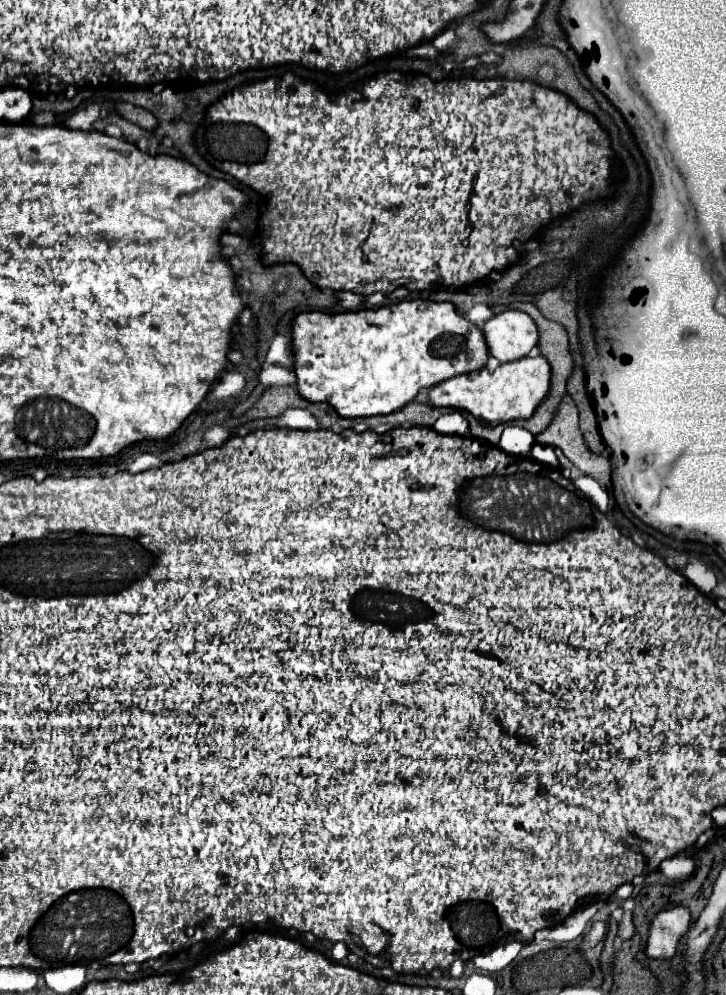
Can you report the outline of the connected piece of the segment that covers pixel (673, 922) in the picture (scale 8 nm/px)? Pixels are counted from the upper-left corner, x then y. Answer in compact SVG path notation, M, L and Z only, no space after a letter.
M673 908L659 912L653 918L647 956L651 958L673 958L681 946L681 938L691 928L691 916L687 908Z

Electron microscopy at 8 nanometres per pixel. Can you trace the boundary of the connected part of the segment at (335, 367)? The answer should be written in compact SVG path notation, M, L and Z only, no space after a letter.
M411 300L357 312L305 312L293 322L295 374L299 394L309 402L327 402L345 418L391 414L405 408L425 386L437 386L453 376L469 374L487 366L489 350L477 324L471 324L451 302Z

